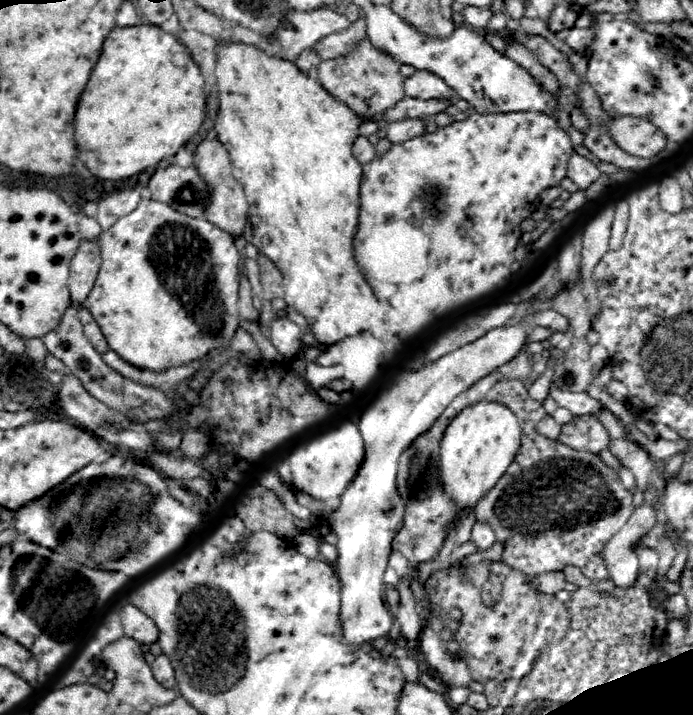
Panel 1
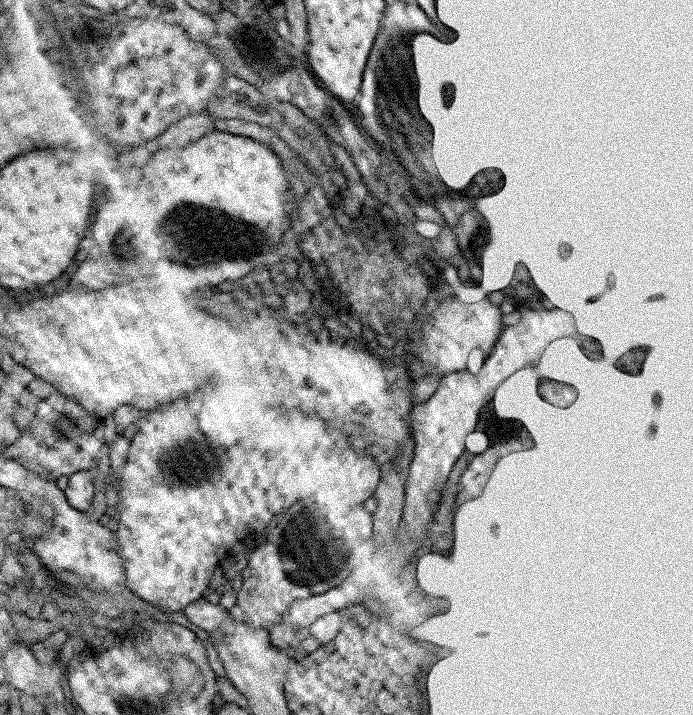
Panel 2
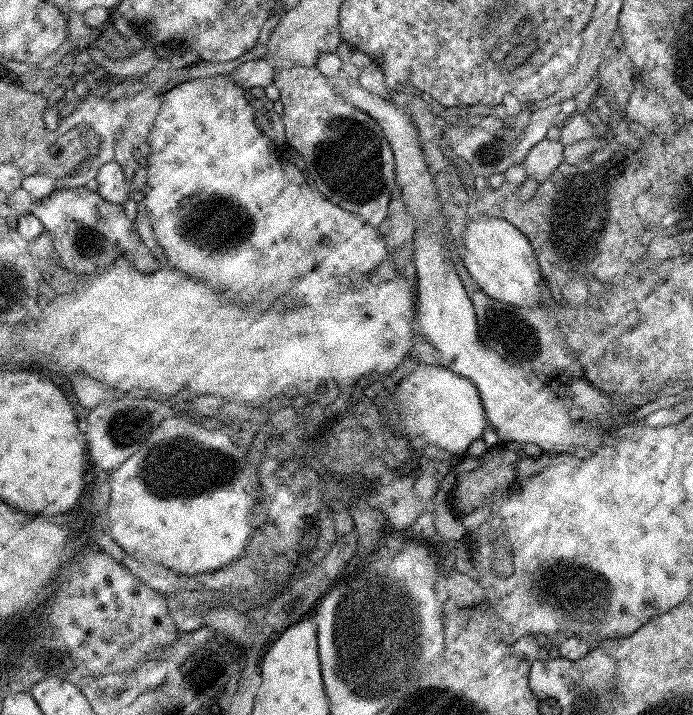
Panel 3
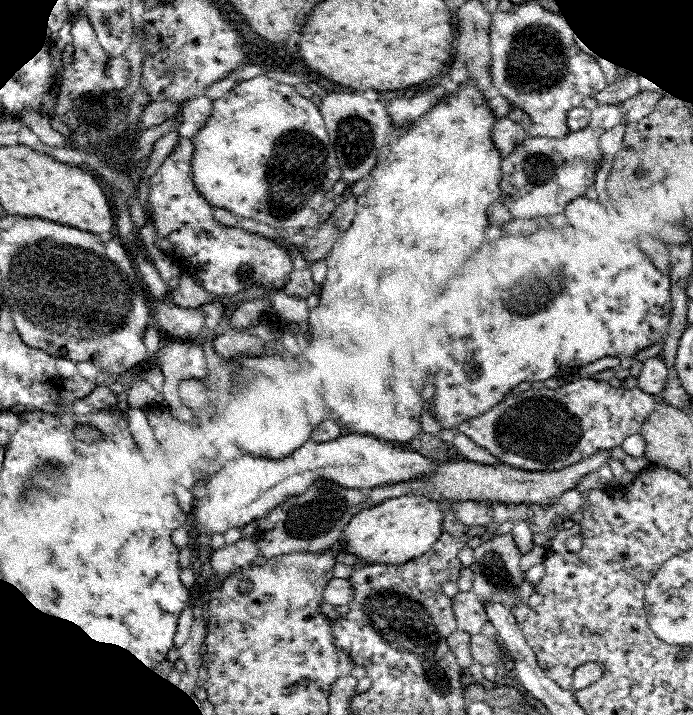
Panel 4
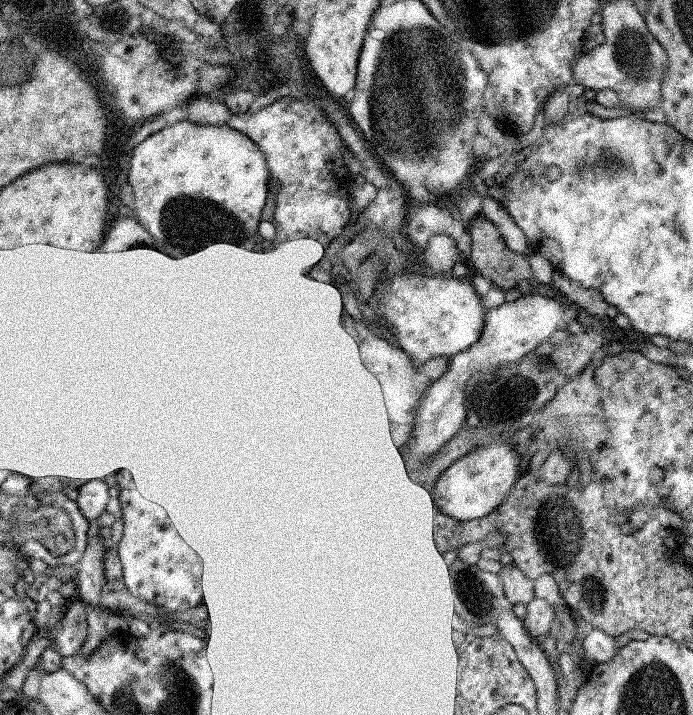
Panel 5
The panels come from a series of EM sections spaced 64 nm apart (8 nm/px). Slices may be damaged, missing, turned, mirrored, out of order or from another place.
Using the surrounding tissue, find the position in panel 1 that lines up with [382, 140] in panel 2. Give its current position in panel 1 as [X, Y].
[151, 470]

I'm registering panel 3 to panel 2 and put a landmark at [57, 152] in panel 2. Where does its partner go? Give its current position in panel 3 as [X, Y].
[41, 511]

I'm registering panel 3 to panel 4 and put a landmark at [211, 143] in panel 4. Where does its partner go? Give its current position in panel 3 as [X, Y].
[190, 556]

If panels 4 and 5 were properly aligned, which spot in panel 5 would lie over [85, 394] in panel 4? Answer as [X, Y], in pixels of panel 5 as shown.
[498, 154]

